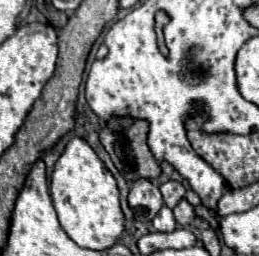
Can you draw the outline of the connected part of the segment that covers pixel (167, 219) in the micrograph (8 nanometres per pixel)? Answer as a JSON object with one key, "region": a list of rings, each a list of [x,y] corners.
{"region":[[[162,207],[158,211],[158,215],[152,219],[152,225],[156,231],[162,231],[162,233],[172,233],[176,229],[176,221],[174,221],[174,215],[172,215],[172,209],[170,207]]]}

